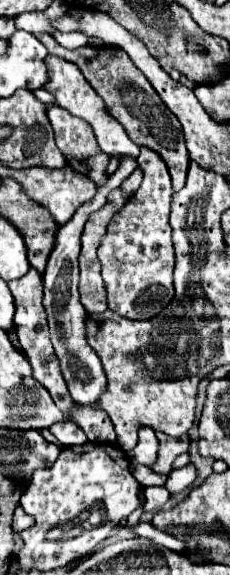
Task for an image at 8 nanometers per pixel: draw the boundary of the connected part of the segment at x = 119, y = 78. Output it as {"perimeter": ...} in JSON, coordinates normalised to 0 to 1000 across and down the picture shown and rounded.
{"perimeter":[[[165,59],[157,66],[209,83],[217,94],[304,104],[357,122],[365,136],[452,170],[461,191],[539,219],[557,237],[600,254],[661,257],[713,275],[713,282],[739,296],[739,306],[748,306],[757,334],[791,330],[809,306],[817,306],[826,275],[817,275],[817,261],[800,254],[800,237],[783,233],[783,212],[713,184],[713,177],[696,177],[696,167],[678,163],[678,157],[661,157],[661,146],[626,136],[626,129],[609,129],[609,122],[591,122],[591,115],[557,101],[557,94],[539,94],[539,87],[487,83],[487,80],[348,80],[348,83],[296,87],[278,80],[261,80],[217,59]]]}

